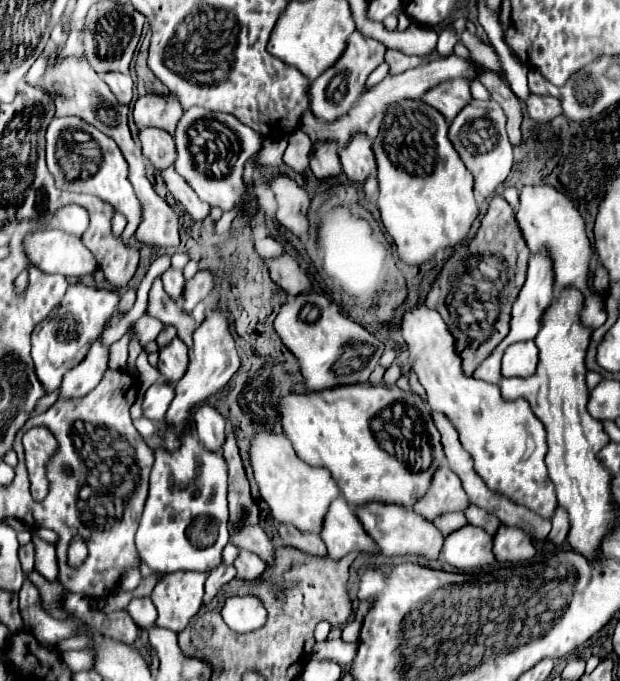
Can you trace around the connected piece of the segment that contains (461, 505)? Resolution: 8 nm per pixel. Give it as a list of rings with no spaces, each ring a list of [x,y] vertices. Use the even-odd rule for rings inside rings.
[[[439,466],[431,478],[429,492],[419,498],[413,506],[413,510],[427,520],[433,520],[435,516],[451,510],[465,510],[469,504],[469,498],[459,482],[459,476],[451,472],[449,466]]]

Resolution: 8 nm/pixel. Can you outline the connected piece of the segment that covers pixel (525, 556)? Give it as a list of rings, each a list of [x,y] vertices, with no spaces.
[[[501,524],[493,536],[493,552],[499,562],[505,564],[521,564],[529,562],[535,556],[533,542],[529,534],[523,534],[517,526]]]

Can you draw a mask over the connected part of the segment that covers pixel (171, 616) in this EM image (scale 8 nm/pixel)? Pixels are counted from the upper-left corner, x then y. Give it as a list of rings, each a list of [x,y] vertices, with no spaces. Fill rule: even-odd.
[[[171,572],[153,590],[151,600],[157,608],[157,626],[181,632],[201,608],[203,572]]]

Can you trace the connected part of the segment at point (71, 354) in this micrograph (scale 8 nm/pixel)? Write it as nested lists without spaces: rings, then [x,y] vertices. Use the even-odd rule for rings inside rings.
[[[93,290],[85,296],[85,304],[59,304],[47,320],[35,326],[31,334],[31,358],[35,364],[35,374],[45,388],[45,394],[55,392],[61,386],[61,378],[67,370],[83,362],[91,344],[109,326],[119,304],[119,292],[115,290]]]

